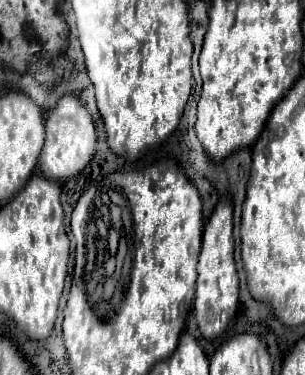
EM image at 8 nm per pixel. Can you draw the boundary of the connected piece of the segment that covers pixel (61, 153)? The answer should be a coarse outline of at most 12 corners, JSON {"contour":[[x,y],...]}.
{"contour":[[64,95],[48,111],[40,171],[66,181],[94,157],[88,107]]}

